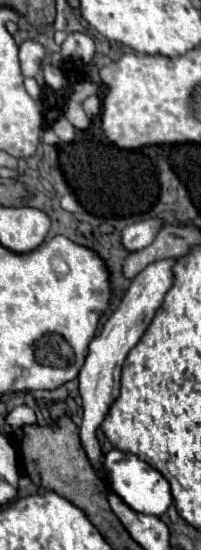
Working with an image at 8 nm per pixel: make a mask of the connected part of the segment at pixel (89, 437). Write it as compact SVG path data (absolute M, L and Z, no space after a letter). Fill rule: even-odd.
M175 258L155 260L149 266L145 266L133 278L133 284L129 286L129 290L127 290L125 298L121 300L119 308L105 322L103 330L93 338L93 342L89 346L89 354L87 354L85 366L79 372L79 390L81 390L81 398L83 398L81 442L83 442L83 448L85 448L91 464L93 464L93 468L97 472L103 470L103 466L101 466L101 456L103 454L101 454L101 444L97 440L97 428L101 426L101 422L105 420L111 404L119 396L119 388L121 388L121 366L123 366L129 350L139 342L139 338L143 336L143 332L151 324L157 308L163 304L163 298L165 298L167 290L175 282L173 266L175 266Z

